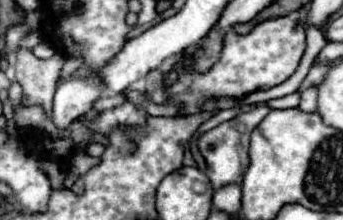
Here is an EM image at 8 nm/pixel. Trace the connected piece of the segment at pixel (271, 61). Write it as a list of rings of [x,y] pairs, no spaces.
[[[283,16],[283,18],[271,18],[265,20],[261,24],[257,24],[247,36],[239,36],[233,30],[227,32],[225,36],[225,46],[221,52],[219,62],[205,74],[183,74],[179,76],[179,80],[171,86],[171,88],[163,88],[161,84],[161,70],[153,70],[145,76],[145,94],[149,96],[149,100],[157,102],[157,104],[167,104],[169,100],[177,100],[181,104],[181,116],[191,116],[199,112],[199,106],[207,100],[207,98],[219,98],[219,96],[227,96],[227,98],[243,98],[255,90],[269,90],[277,84],[283,84],[299,66],[299,60],[305,52],[305,30],[301,30],[301,26],[297,26],[297,22],[291,16]]]

